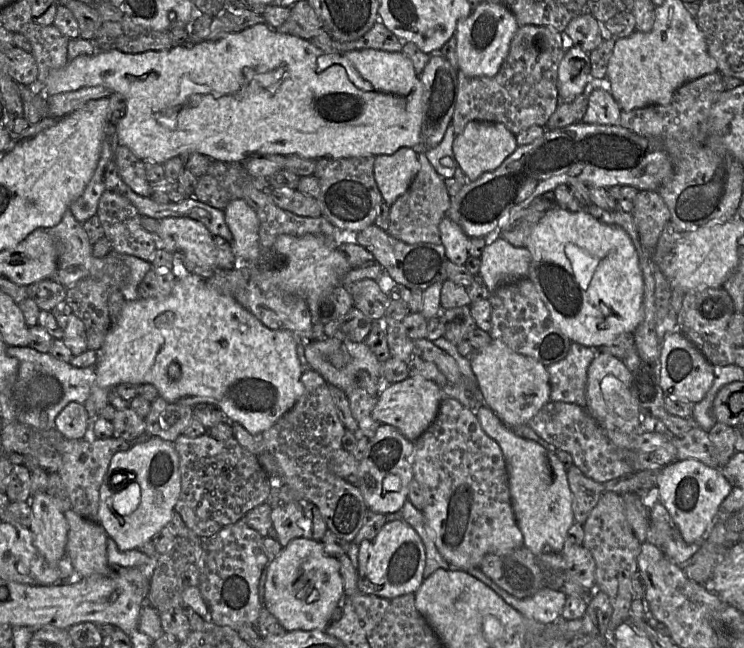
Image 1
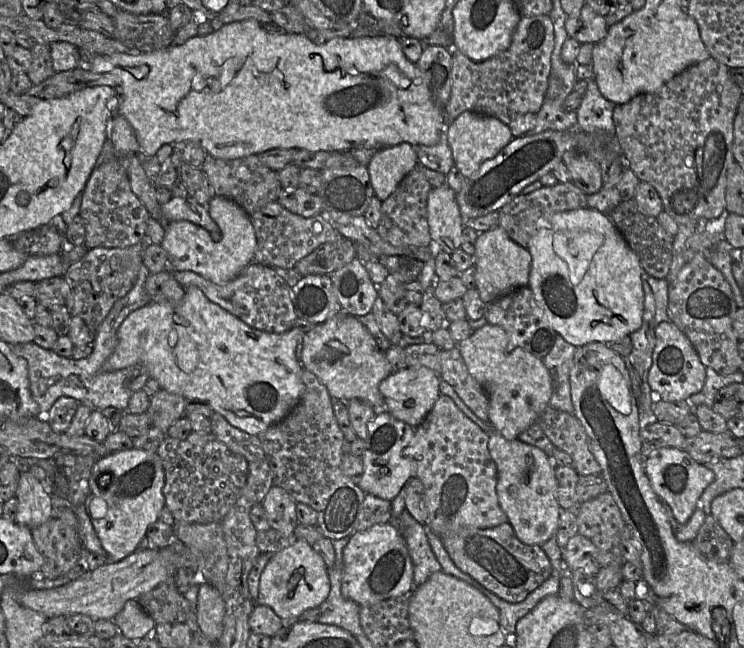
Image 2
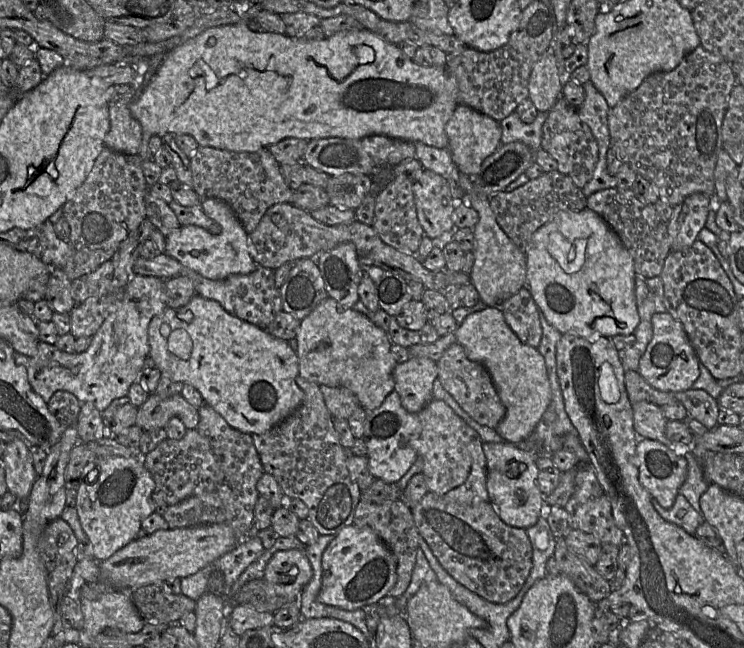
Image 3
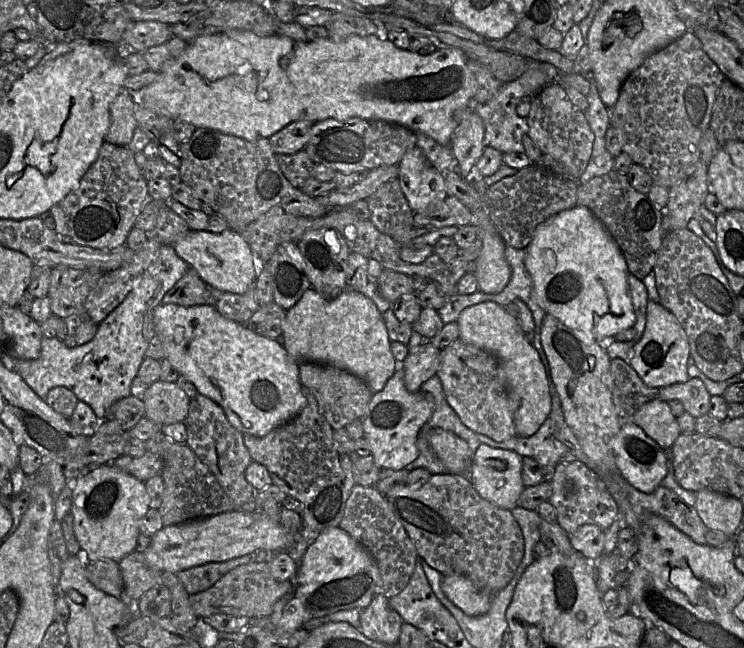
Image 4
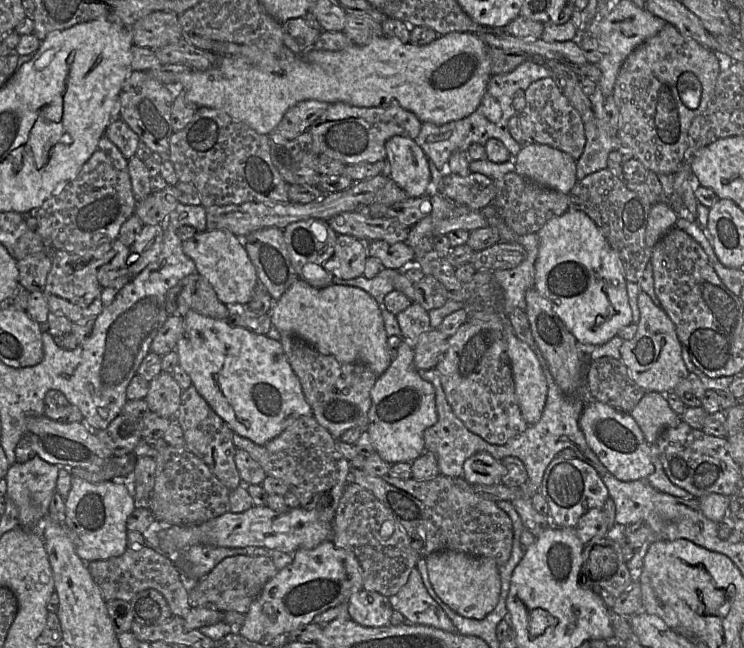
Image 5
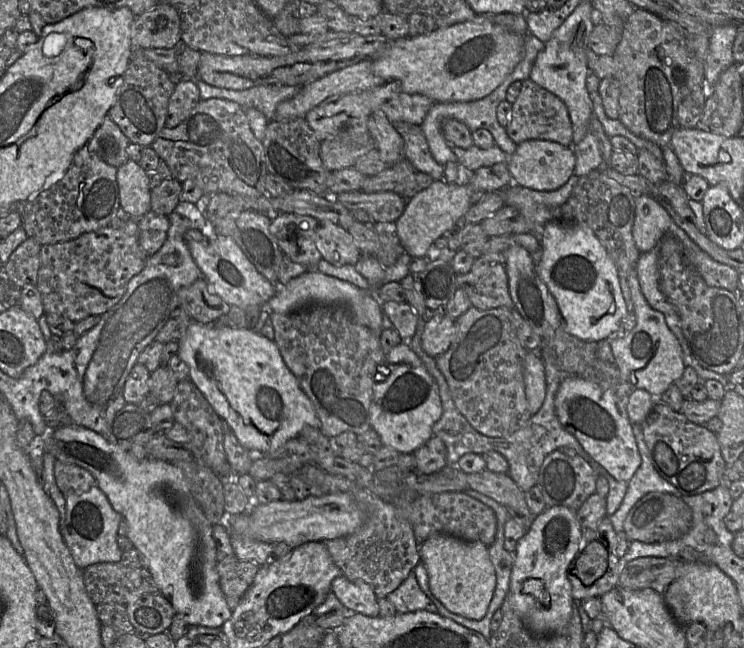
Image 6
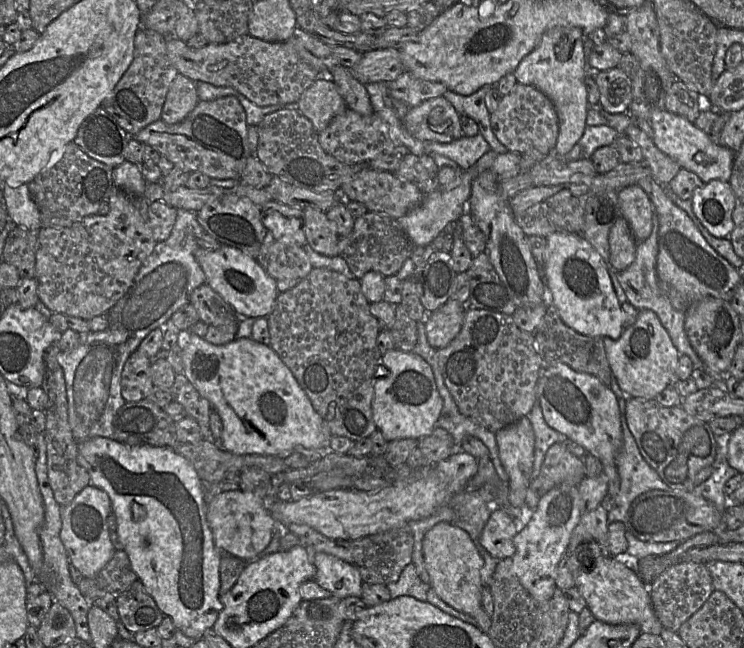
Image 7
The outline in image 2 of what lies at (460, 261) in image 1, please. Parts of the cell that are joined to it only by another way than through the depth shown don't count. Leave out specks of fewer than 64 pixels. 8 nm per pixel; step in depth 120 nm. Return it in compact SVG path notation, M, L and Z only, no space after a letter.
M446 184L434 187L428 195L427 219L430 236L448 254L461 248L463 218L456 194Z

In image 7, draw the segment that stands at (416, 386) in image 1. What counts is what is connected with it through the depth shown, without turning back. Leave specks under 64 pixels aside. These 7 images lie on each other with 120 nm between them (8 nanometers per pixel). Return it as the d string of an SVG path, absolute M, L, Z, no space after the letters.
M449 299L425 318L429 344L435 349L446 347L461 330L467 305Z

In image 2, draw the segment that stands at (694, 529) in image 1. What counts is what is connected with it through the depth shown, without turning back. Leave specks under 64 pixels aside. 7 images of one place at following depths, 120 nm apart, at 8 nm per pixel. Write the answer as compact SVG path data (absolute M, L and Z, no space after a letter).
M660 448L651 452L644 460L645 473L658 497L667 504L680 524L688 522L698 508L704 490L714 481L715 474L699 464L685 451L677 448Z

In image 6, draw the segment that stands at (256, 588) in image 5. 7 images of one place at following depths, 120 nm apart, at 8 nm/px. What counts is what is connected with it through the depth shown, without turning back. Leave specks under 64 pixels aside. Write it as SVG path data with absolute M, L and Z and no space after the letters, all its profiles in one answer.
M232 554L217 562L216 568L219 575L220 587L226 603L229 608L233 610L252 585L260 566L251 562L243 562Z

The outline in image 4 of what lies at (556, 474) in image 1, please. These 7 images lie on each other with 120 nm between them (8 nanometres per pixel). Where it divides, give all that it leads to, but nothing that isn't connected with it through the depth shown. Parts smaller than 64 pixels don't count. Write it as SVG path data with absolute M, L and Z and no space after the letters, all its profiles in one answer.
M481 445L475 450L467 477L482 498L509 511L518 506L519 497L525 488L522 482L522 456L487 445Z

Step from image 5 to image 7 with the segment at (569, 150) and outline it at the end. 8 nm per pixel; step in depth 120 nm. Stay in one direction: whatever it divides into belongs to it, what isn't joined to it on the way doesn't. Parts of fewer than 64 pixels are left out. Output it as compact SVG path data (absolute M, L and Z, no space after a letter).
M517 83L490 114L490 122L497 139L508 151L529 156L553 153L559 133L558 114L552 101L533 86Z

